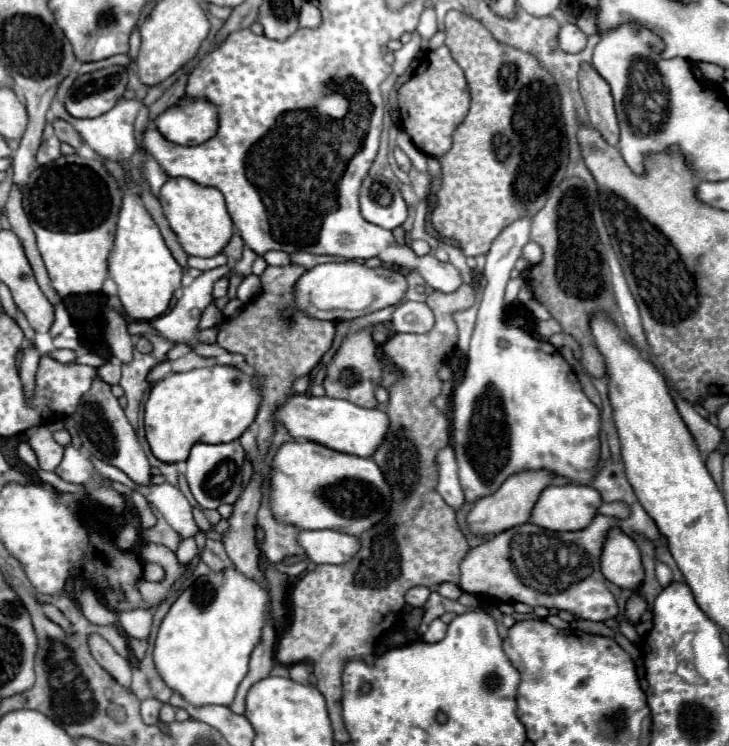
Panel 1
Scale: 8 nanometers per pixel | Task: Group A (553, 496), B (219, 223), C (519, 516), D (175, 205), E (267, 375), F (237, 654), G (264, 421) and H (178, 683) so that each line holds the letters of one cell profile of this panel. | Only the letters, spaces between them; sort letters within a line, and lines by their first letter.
A
B D
C
E G
F H

